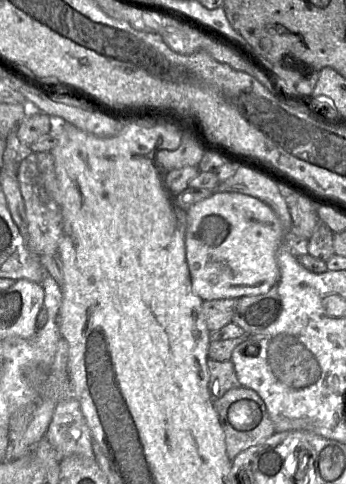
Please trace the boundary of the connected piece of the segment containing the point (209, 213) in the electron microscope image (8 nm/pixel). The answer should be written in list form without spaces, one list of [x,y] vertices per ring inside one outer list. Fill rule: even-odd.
[[[218,192],[192,205],[186,216],[186,260],[192,290],[203,301],[261,295],[277,285],[280,277],[277,253],[284,242],[284,230],[270,206],[246,194]]]

